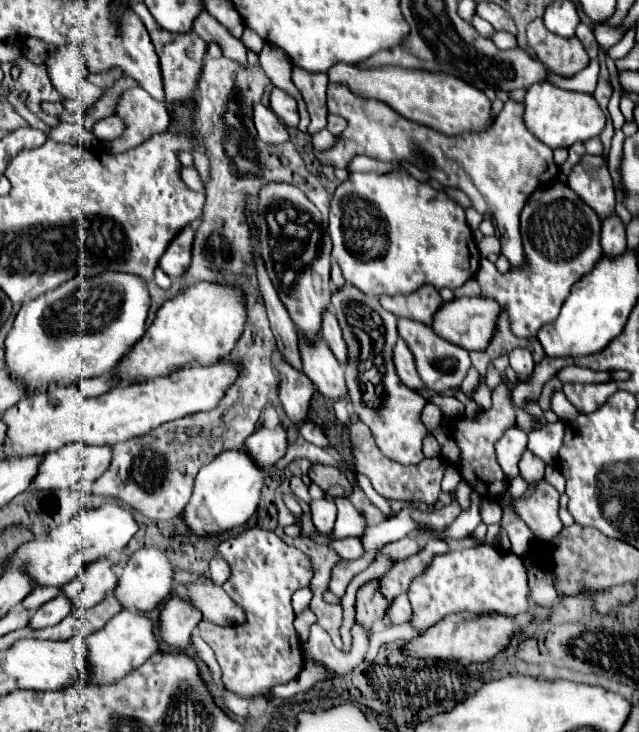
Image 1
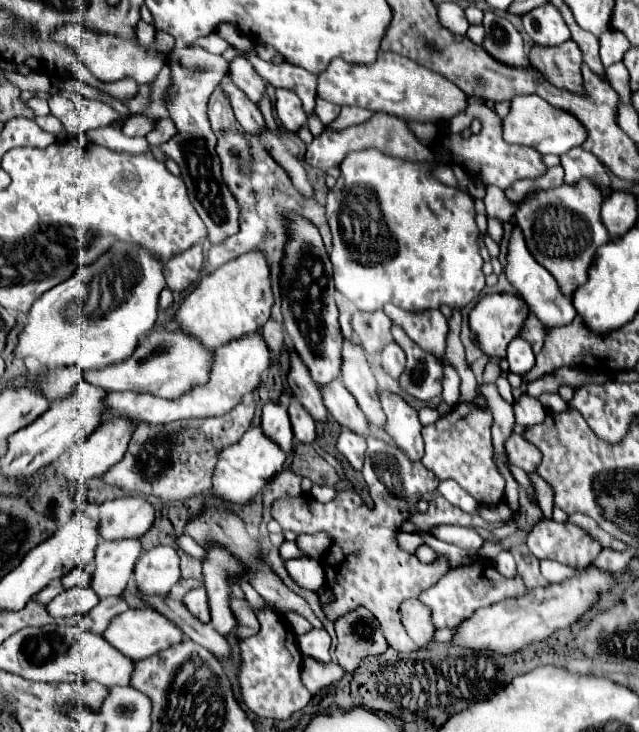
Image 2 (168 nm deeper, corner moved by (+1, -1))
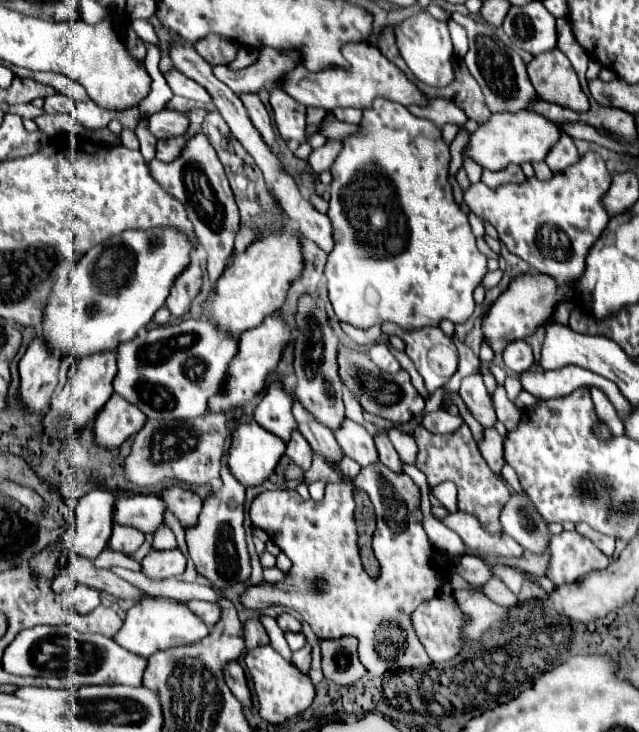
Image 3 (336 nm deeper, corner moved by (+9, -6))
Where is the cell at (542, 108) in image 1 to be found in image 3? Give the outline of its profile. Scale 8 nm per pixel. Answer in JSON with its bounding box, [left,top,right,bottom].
[463,111,559,171]

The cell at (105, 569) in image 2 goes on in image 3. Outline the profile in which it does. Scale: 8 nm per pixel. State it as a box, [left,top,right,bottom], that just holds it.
[109,525,145,553]

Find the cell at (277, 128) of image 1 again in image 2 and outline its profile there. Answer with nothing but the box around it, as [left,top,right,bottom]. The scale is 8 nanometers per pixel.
[223,82,267,136]

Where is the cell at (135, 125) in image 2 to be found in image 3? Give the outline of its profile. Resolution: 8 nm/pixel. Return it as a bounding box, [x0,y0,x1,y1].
[149,109,189,139]

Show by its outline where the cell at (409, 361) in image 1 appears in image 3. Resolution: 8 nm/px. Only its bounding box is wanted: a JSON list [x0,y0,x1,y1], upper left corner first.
[369,343,401,373]

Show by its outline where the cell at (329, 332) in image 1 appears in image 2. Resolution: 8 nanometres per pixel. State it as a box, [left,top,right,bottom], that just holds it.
[341,338,383,426]

